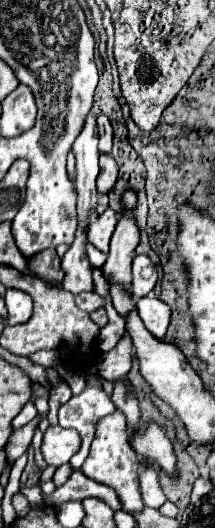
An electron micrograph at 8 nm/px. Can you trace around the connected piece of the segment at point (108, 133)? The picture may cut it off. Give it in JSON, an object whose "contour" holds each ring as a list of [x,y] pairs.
{"contour":[[[107,116],[97,118],[97,132],[99,132],[99,152],[109,154],[111,152],[111,140],[113,140],[113,130],[109,124]]]}

